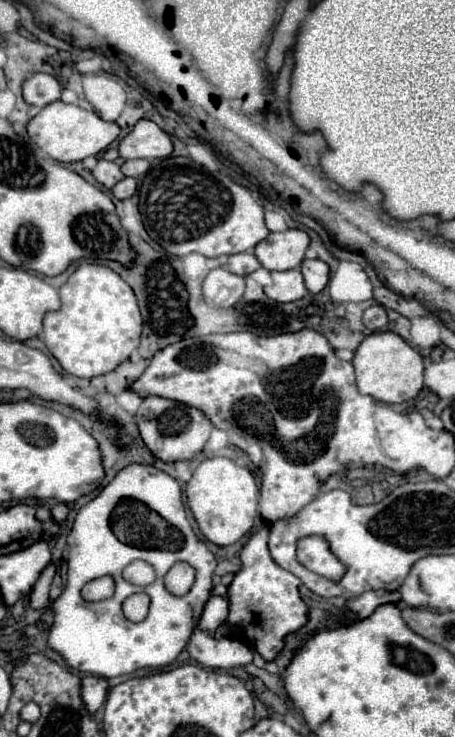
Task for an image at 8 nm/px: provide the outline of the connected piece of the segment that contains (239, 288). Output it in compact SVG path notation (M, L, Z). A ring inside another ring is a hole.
M228 268L210 270L210 274L202 282L202 296L204 296L206 304L214 306L214 308L232 308L242 298L242 294L244 294L244 278L232 274Z

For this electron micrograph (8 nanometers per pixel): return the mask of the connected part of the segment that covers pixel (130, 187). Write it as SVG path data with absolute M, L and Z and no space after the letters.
M124 178L122 182L118 182L118 184L112 188L112 194L114 194L118 200L126 200L126 198L130 198L134 192L136 192L136 180L134 180L134 178Z

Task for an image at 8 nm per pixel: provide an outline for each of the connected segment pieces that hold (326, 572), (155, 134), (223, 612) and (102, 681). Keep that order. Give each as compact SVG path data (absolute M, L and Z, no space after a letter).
M304 536L298 540L296 558L308 570L338 582L346 574L346 566L332 554L330 544L324 536Z
M140 120L134 130L122 138L118 152L124 160L128 158L168 158L172 154L170 136L158 128L152 120Z
M210 596L206 606L204 606L204 612L200 616L200 622L198 622L198 628L204 630L204 632L214 632L228 616L228 602L226 598L222 596Z
M88 676L82 680L82 700L86 702L86 708L90 710L90 714L94 714L104 704L106 696L108 696L106 678Z

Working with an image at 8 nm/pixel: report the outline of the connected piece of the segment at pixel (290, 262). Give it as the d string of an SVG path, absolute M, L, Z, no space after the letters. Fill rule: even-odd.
M304 230L272 232L254 248L254 254L266 270L292 270L302 264L308 244L310 236Z

